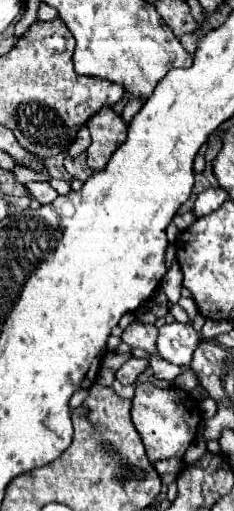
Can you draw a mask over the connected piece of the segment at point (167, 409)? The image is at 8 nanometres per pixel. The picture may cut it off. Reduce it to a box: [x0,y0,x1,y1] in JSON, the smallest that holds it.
[132,382,202,462]

